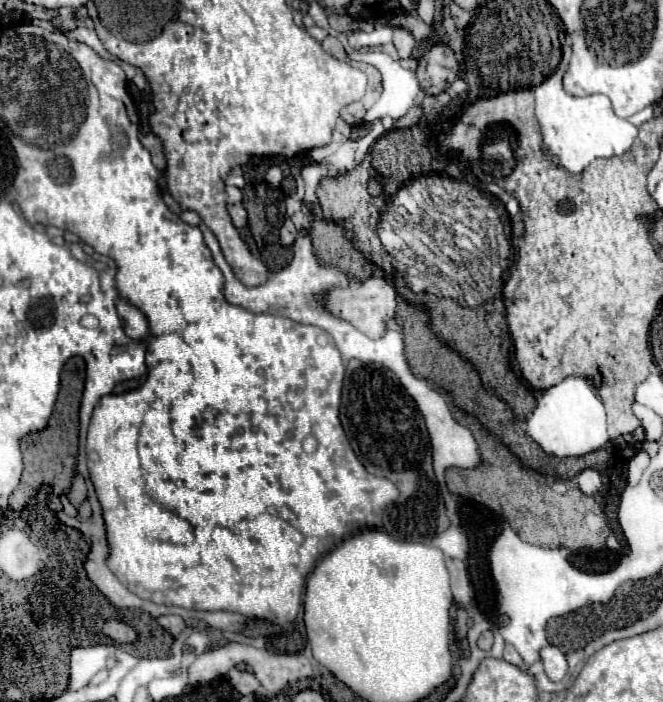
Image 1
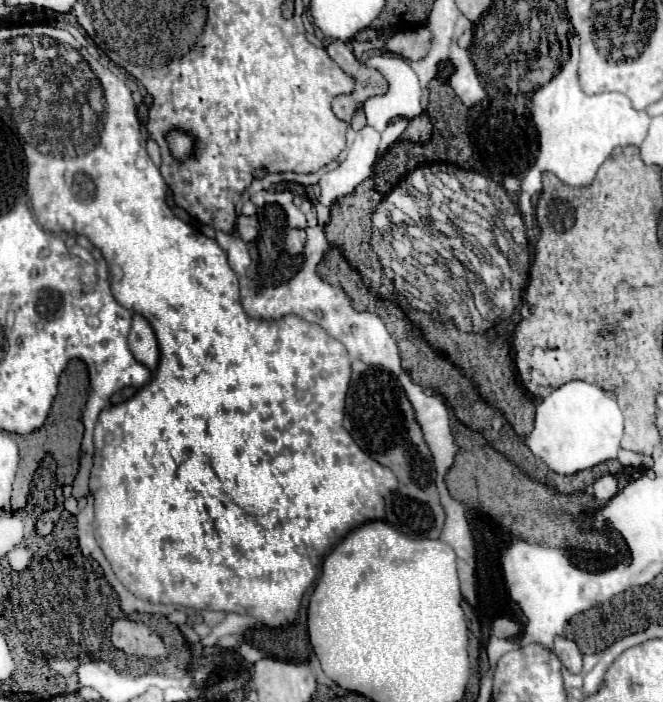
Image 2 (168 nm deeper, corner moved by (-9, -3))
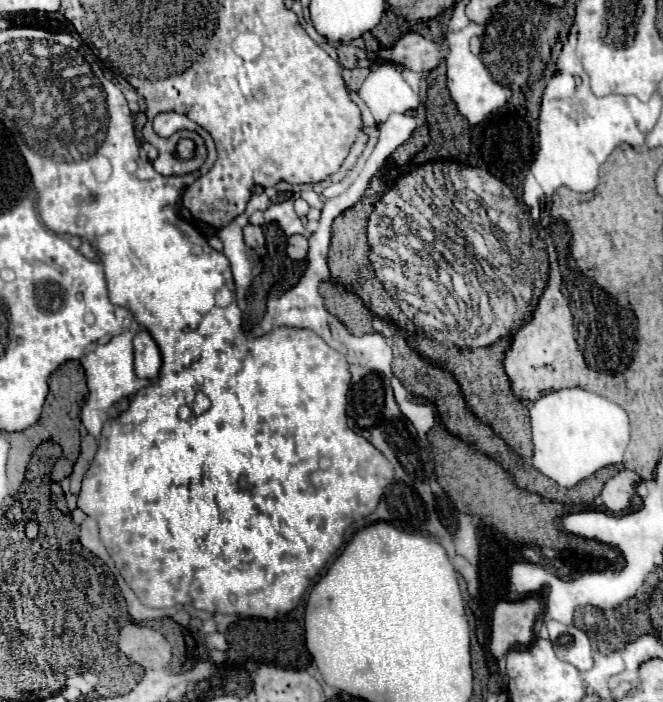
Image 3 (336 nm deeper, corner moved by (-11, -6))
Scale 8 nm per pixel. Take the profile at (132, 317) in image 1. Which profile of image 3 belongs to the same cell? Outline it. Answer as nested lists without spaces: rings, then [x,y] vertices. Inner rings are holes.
[[[142,330],[140,336],[134,336],[134,372],[138,376],[142,374],[142,378],[154,380],[160,374],[160,366],[162,356],[156,342],[146,330]]]

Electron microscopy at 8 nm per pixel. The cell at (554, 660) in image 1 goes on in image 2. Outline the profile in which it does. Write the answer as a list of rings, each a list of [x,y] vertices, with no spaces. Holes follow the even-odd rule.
[[[558,637],[556,643],[554,643],[554,653],[556,657],[562,661],[562,665],[570,671],[570,673],[580,673],[582,671],[582,655],[576,647],[574,641],[570,639],[564,639],[564,637]]]

